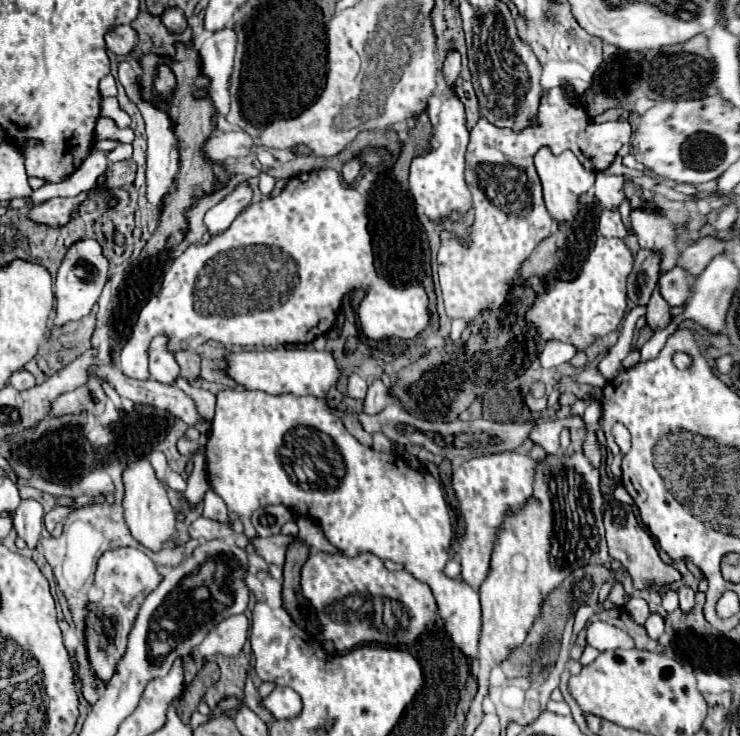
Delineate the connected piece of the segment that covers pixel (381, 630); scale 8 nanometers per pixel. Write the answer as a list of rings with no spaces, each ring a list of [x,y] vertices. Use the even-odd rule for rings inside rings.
[[[313,552],[301,570],[301,588],[315,606],[321,622],[321,638],[331,640],[339,652],[367,644],[413,644],[435,622],[437,604],[431,588],[407,570],[389,572],[383,562],[365,552],[355,558],[343,554]]]

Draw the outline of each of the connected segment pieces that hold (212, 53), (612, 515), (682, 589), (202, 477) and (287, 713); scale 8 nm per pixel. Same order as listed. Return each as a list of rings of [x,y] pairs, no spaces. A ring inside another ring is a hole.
[[[231,28],[217,34],[204,30],[198,40],[197,54],[201,60],[201,74],[209,78],[205,98],[215,104],[215,108],[227,116],[229,112],[229,76],[233,68],[233,54],[237,36]],[[209,38],[209,46],[199,46],[199,40]]]
[[[617,500],[609,502],[605,508],[603,524],[605,524],[605,538],[607,538],[607,546],[609,546],[609,556],[613,560],[619,560],[627,568],[629,576],[633,578],[635,588],[645,588],[645,590],[655,590],[659,594],[665,594],[665,590],[673,582],[681,580],[681,574],[659,558],[653,538],[649,536],[649,532],[643,526],[639,526],[631,506],[621,504]]]
[[[681,584],[679,588],[677,588],[677,592],[679,592],[679,596],[681,596],[681,610],[683,612],[689,612],[691,608],[693,608],[693,602],[695,602],[695,592],[687,586],[687,584]]]
[[[195,454],[193,456],[193,472],[187,480],[187,490],[183,492],[183,500],[187,502],[189,508],[195,508],[197,502],[203,500],[207,488],[209,488],[209,482],[207,482],[207,464],[205,464],[205,456],[203,454]]]
[[[277,686],[267,698],[263,698],[263,706],[273,718],[293,718],[301,712],[301,698],[293,688]]]

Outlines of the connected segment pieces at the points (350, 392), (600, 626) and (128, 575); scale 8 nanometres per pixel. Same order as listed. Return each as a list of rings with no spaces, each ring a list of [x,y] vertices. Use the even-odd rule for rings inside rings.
[[[349,374],[347,396],[351,396],[351,398],[365,398],[365,394],[367,394],[367,382],[359,374]]]
[[[593,622],[587,626],[587,644],[603,652],[603,650],[615,650],[615,648],[631,648],[633,638],[627,632],[607,622]]]
[[[115,548],[115,550],[109,550],[105,552],[101,558],[99,558],[99,564],[97,564],[97,572],[95,572],[95,582],[93,586],[103,590],[103,598],[99,602],[89,602],[87,604],[87,610],[89,614],[85,616],[85,640],[87,640],[87,660],[95,672],[95,678],[103,680],[105,684],[113,678],[113,672],[115,672],[115,666],[117,666],[117,660],[121,660],[121,656],[125,654],[125,644],[127,644],[127,636],[133,628],[133,620],[137,618],[137,612],[139,612],[139,606],[143,604],[145,596],[157,588],[157,584],[163,580],[163,574],[159,572],[159,568],[153,564],[153,560],[137,550],[137,548]]]

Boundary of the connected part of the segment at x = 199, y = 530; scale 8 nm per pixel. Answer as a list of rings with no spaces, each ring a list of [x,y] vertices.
[[[199,516],[191,526],[189,526],[189,536],[191,538],[223,538],[223,536],[231,536],[231,528],[227,528],[225,524],[207,520],[203,516]]]

